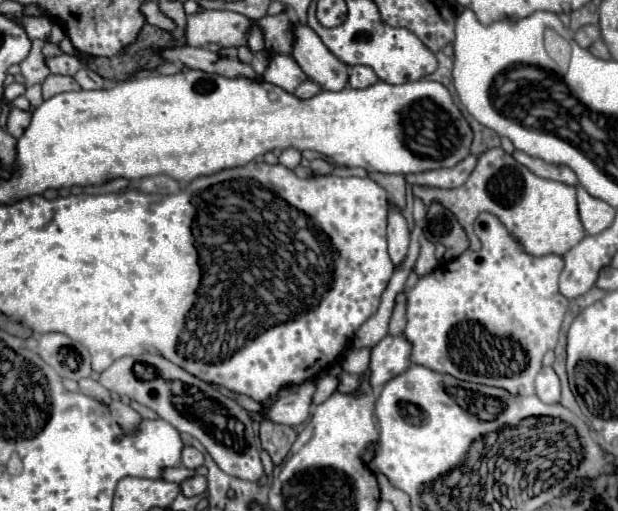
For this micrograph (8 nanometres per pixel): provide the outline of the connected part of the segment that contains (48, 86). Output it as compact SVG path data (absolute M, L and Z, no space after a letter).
M49 75L43 81L43 99L49 99L53 95L65 93L65 91L79 91L81 87L75 83L73 77L63 77L63 75Z

